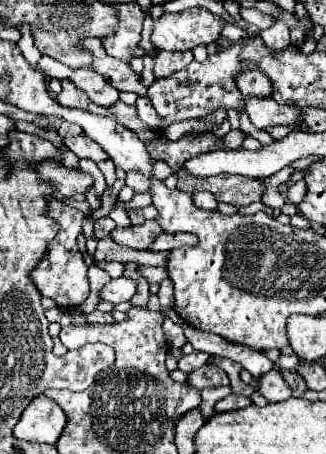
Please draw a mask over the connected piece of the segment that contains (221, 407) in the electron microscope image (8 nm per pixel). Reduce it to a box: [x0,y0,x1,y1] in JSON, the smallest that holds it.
[215,394,251,412]

